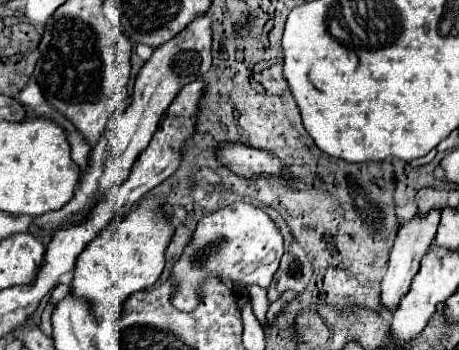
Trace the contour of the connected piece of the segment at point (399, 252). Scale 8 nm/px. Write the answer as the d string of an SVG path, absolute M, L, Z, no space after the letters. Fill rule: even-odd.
M430 211L430 215L426 215L424 219L410 219L408 223L404 223L398 229L396 241L390 249L390 261L388 261L388 271L382 279L382 293L380 293L380 307L386 313L392 313L400 299L408 293L408 287L412 283L412 277L418 273L420 269L420 261L426 255L426 251L430 249L434 237L436 237L436 229L438 229L438 221L440 221L440 213L438 211Z

